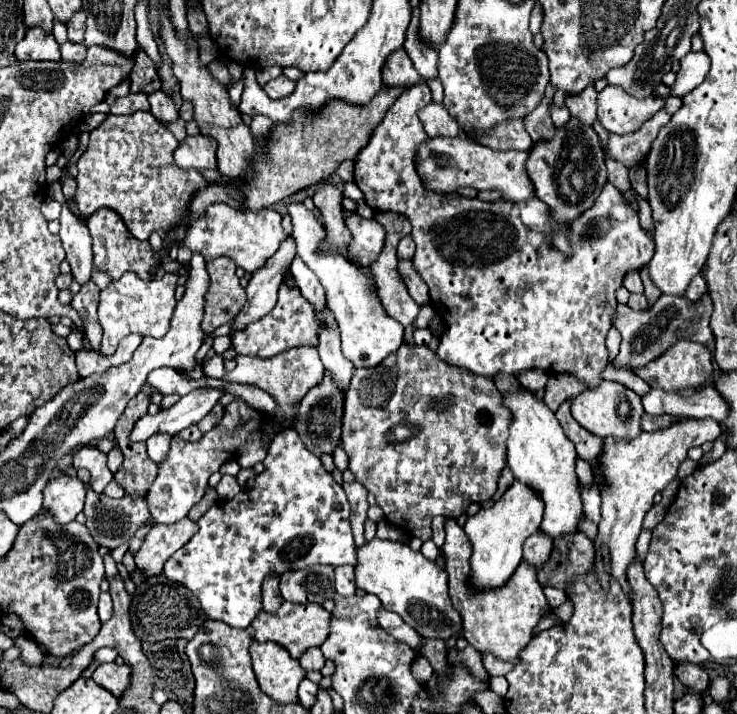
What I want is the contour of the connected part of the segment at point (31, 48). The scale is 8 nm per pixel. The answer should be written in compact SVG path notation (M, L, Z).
M39 27L27 29L23 41L15 47L17 61L59 61L59 45L51 33Z

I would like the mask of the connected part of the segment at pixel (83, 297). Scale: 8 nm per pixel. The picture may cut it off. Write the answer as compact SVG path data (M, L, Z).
M89 281L85 285L81 285L81 291L77 295L73 295L71 301L73 309L81 315L83 327L85 327L85 337L89 339L91 347L95 351L101 349L101 325L97 325L97 305L99 305L99 287Z

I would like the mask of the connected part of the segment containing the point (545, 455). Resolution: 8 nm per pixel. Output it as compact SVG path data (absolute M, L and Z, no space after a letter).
M531 391L511 395L503 393L503 397L505 405L513 411L513 423L507 439L507 463L515 479L529 485L545 503L541 531L549 535L551 541L561 535L577 533L579 523L585 519L585 511L575 473L577 453L573 443L565 437L555 413L549 411L543 401L535 399Z

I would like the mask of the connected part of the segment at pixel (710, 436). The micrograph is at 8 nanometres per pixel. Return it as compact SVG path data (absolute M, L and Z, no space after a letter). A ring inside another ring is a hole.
M685 419L671 425L669 429L641 433L637 439L605 439L601 459L597 461L597 467L593 467L595 485L599 487L603 499L599 535L595 539L595 549L599 549L595 557L595 573L603 591L609 591L611 581L617 581L623 593L631 599L633 593L629 589L627 569L629 563L633 563L635 559L635 543L641 533L643 519L647 511L653 507L655 493L663 491L677 477L677 469L687 459L687 451L691 447L701 447L707 441L715 441L719 435L721 425L713 419ZM603 545L609 549L611 573L607 573L607 569L603 567Z

